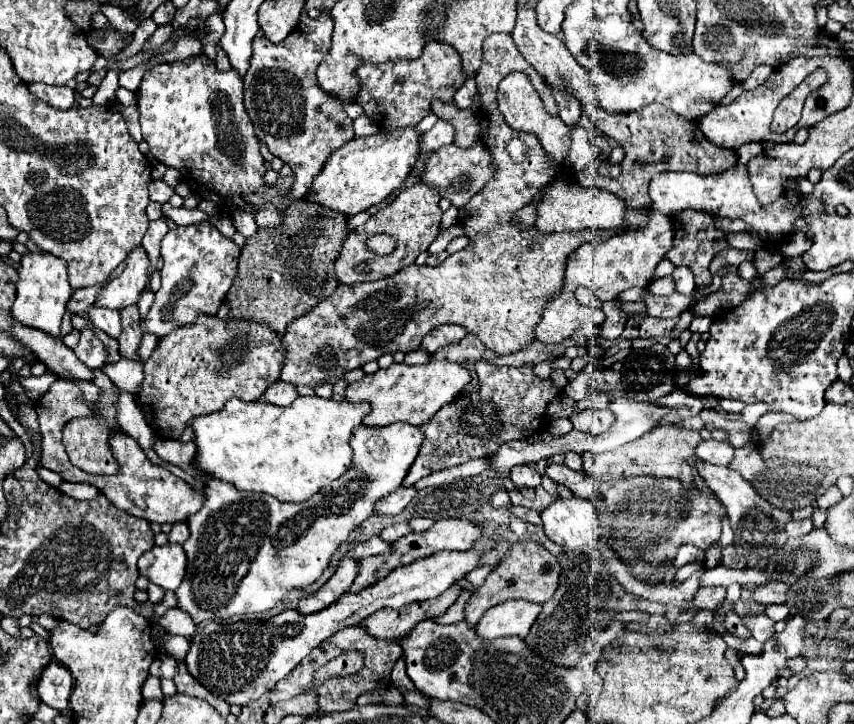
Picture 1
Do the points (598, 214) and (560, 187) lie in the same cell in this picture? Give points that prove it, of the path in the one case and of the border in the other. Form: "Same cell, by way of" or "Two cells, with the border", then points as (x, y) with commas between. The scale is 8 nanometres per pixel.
Same cell, by way of (597, 215), (587, 217), (582, 201)

